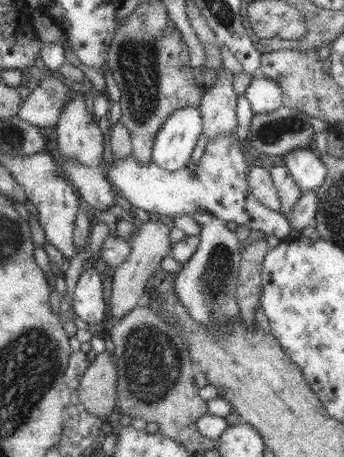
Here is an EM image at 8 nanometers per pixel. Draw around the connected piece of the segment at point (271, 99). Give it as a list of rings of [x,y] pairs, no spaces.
[[[261,75],[250,81],[245,96],[250,102],[253,114],[269,113],[283,105],[282,90],[278,84]]]

